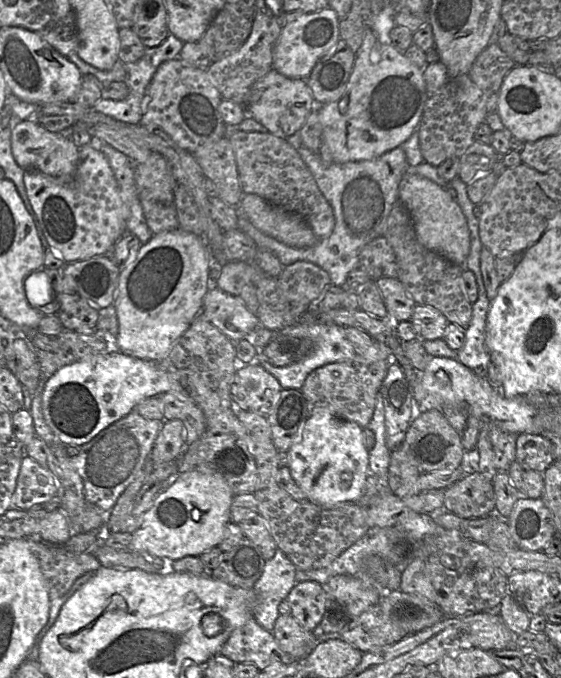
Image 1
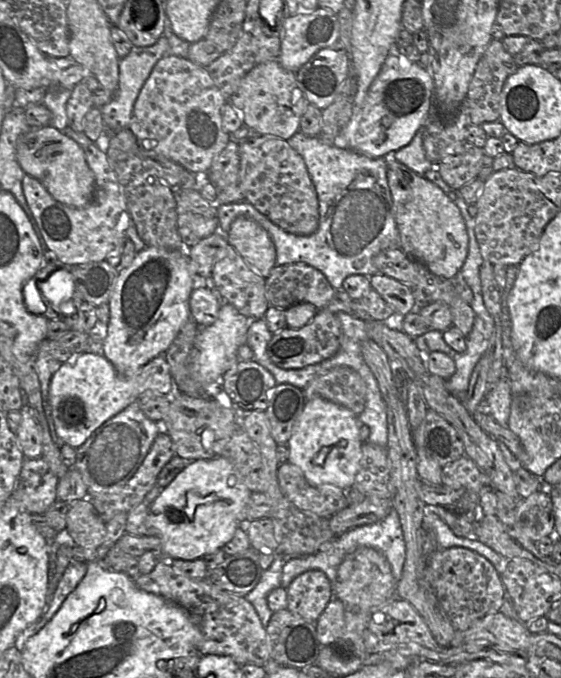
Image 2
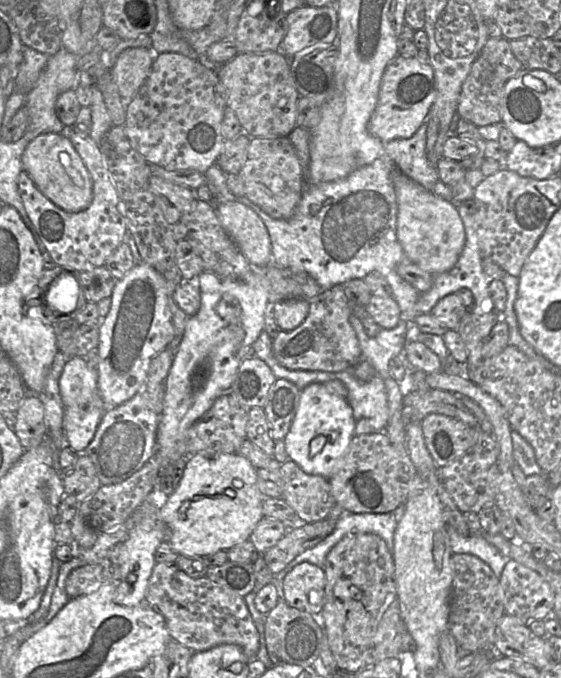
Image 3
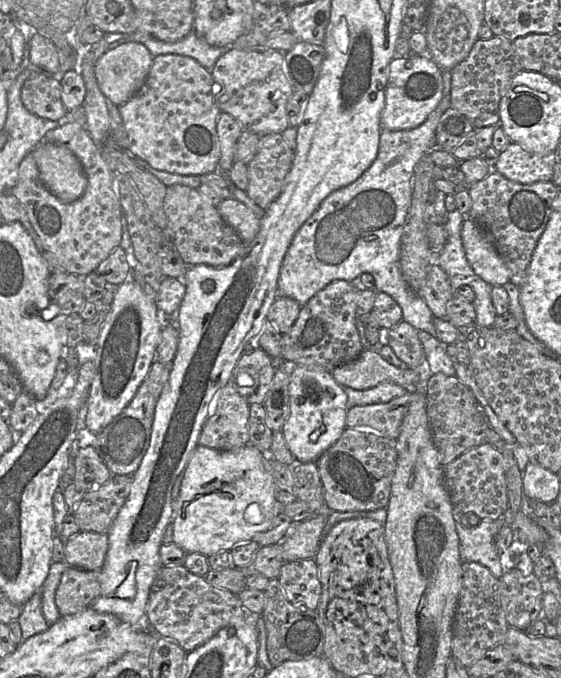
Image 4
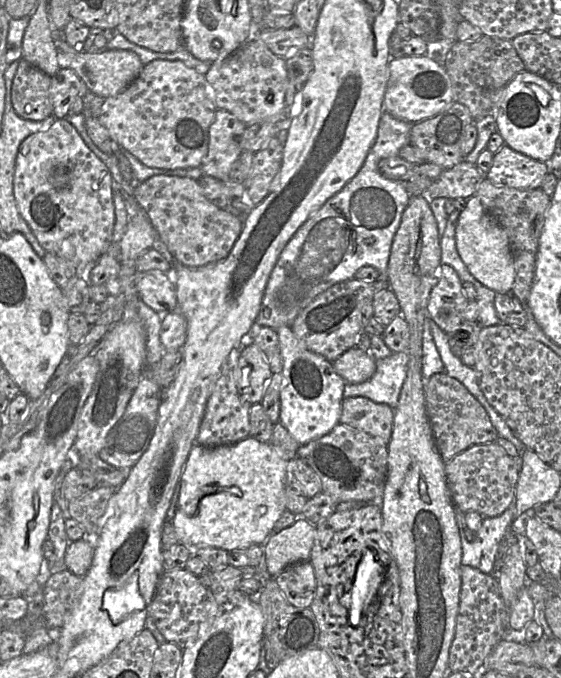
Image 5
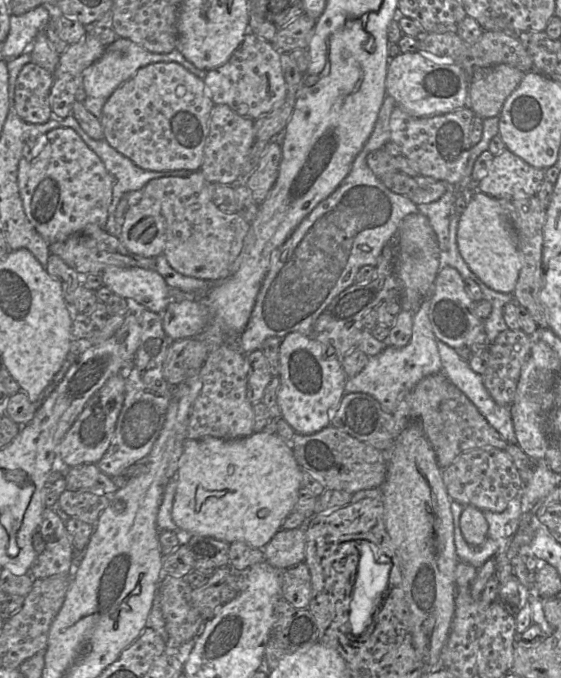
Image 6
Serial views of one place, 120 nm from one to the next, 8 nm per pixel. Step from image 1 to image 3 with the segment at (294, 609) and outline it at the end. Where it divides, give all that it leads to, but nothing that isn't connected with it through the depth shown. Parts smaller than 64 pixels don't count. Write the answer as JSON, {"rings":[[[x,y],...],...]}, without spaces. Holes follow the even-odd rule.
{"rings":[[[302,562],[289,571],[281,584],[281,597],[291,607],[319,617],[325,602],[325,572]]]}

